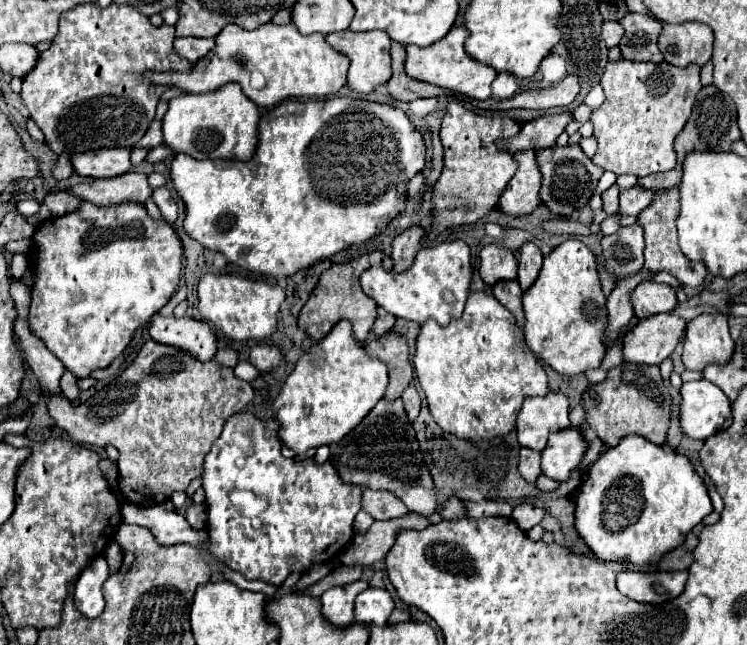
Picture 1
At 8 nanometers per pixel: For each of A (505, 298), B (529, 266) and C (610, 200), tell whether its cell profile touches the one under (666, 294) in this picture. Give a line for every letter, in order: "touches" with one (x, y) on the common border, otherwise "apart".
A: apart
B: apart
C: apart

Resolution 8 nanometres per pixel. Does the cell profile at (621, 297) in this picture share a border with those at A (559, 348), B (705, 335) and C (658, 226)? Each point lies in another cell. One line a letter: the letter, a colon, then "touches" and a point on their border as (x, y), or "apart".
A: touches (607, 321)
B: apart
C: touches (649, 270)

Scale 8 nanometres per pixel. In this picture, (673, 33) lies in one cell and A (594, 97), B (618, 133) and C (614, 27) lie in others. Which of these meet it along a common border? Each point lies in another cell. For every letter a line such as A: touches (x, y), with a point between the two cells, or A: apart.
A: apart
B: touches (681, 66)
C: apart

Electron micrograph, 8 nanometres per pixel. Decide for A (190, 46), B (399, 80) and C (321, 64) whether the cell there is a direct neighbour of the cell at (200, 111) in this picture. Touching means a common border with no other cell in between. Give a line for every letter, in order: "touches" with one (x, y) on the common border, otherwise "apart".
A: apart
B: apart
C: touches (222, 86)

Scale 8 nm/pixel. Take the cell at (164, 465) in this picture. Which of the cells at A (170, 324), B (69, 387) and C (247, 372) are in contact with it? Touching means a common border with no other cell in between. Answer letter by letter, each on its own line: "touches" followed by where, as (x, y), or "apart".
A: touches (181, 348)
B: touches (68, 399)
C: touches (240, 378)

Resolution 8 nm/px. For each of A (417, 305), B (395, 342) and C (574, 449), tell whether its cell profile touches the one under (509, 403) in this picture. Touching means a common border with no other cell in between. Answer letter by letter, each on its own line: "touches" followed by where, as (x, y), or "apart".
A: touches (452, 319)
B: touches (411, 362)
C: apart

